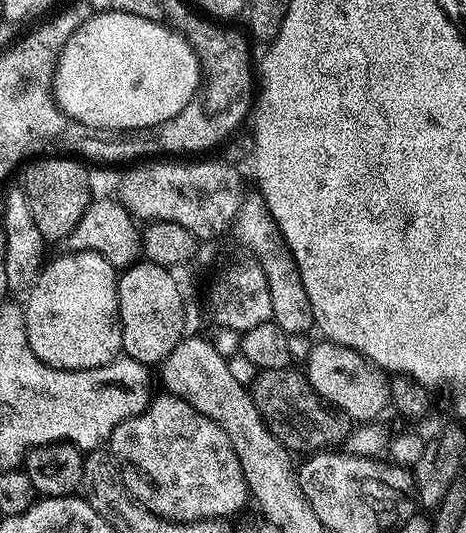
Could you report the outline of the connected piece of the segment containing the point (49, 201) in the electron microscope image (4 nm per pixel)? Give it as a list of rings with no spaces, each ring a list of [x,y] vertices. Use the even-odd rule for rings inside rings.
[[[44,155],[22,166],[21,188],[29,199],[29,211],[33,211],[33,219],[41,230],[44,242],[66,242],[73,227],[81,223],[81,215],[85,215],[85,211],[91,206],[91,177],[86,168],[88,166],[82,160],[70,155]]]

